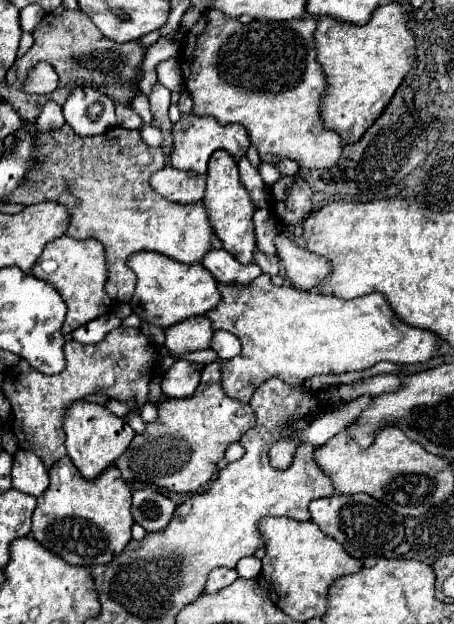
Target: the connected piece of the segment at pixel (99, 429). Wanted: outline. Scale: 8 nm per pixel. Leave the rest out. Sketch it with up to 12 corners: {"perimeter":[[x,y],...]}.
{"perimeter":[[71,402],[67,454],[87,480],[129,448],[135,432],[105,406]]}

